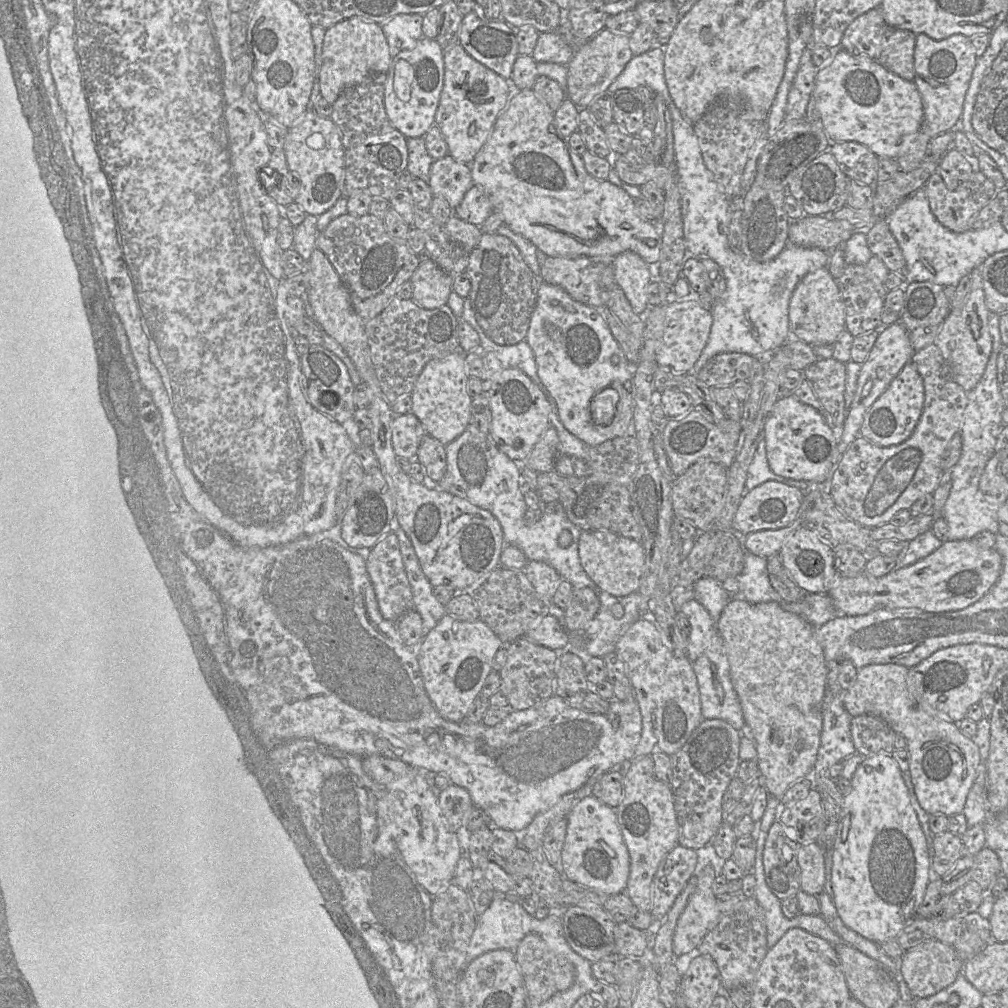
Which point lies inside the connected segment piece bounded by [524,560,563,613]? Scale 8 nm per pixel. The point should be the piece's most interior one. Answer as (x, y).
(545, 579)

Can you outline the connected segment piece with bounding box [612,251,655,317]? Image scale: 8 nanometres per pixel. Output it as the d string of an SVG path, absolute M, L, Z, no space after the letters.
M624 251L616 255L612 266L616 283L623 290L632 309L639 316L644 317L648 307L646 288L651 276L655 276L655 266L650 266L632 251Z

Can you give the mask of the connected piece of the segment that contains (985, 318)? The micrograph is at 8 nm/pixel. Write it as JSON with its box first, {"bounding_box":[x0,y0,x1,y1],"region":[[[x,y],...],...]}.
{"bounding_box":[934,265,992,392],"region":[[[982,265],[971,272],[971,291],[962,307],[951,309],[934,344],[948,364],[952,376],[966,392],[972,390],[984,374],[992,352],[992,337],[989,330],[989,314],[983,289]]]}

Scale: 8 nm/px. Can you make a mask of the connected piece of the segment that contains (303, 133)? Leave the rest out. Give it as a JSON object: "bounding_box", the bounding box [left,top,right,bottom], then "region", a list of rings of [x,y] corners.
{"bounding_box":[283,109,344,216],"region":[[[314,109],[288,128],[283,146],[290,171],[298,178],[300,190],[296,202],[306,214],[320,216],[342,197],[344,147],[341,133],[331,118],[319,116]]]}

